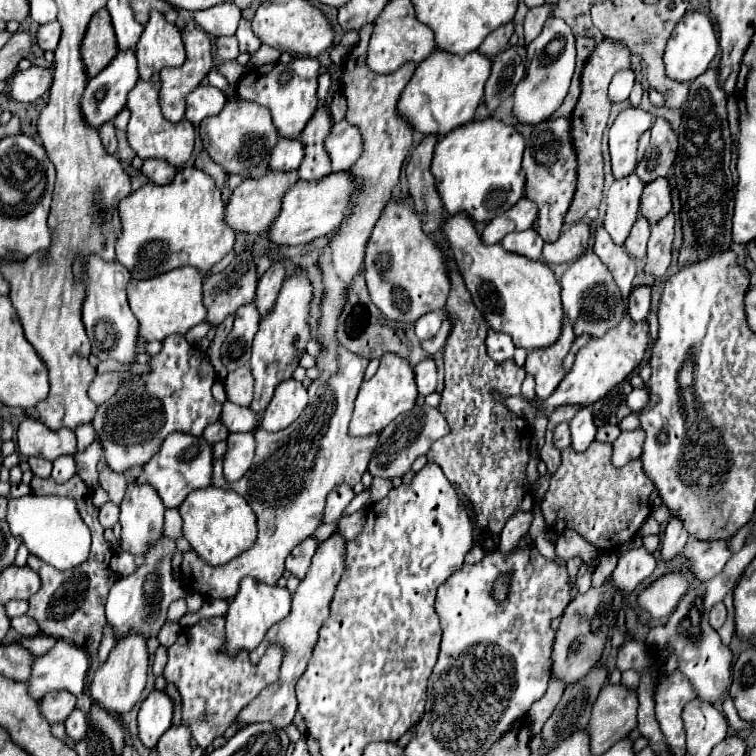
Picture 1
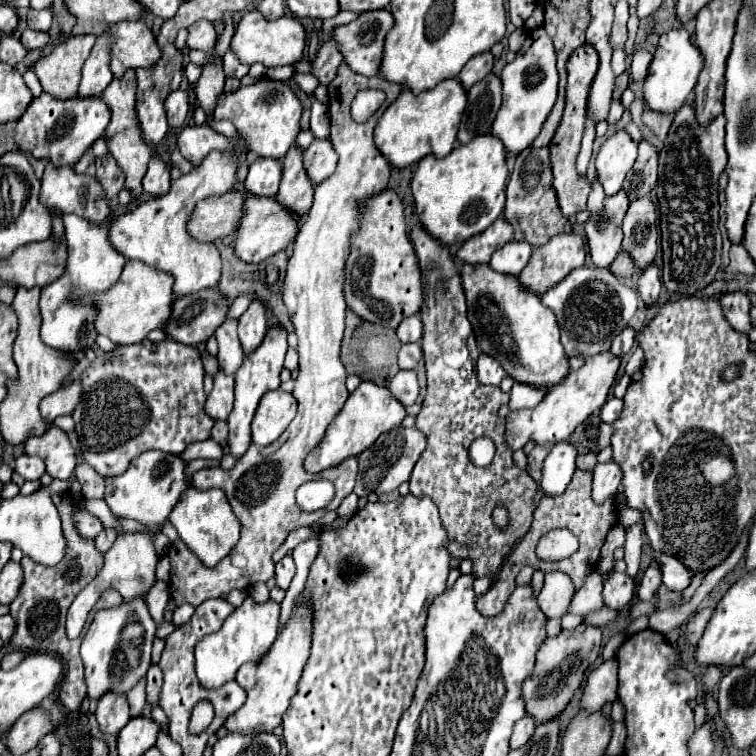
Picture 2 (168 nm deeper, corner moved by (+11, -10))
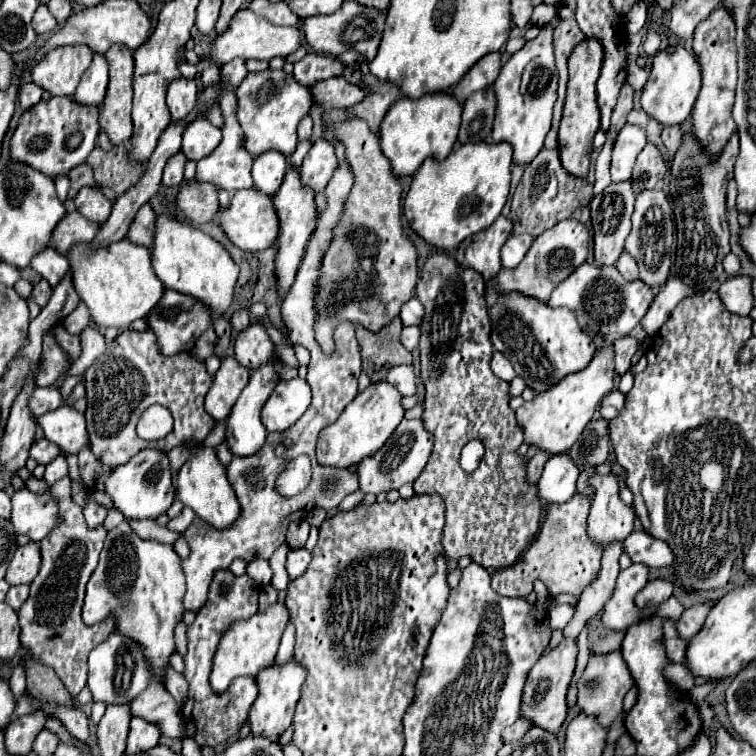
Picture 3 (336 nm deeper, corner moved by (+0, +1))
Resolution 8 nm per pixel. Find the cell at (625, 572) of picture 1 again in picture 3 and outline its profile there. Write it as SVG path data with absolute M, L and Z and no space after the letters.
M633 564L627 570L621 570L613 596L607 600L607 604L601 610L601 622L609 630L621 630L625 632L631 624L637 624L641 616L651 616L655 610L639 612L635 608L635 594L647 584L647 566Z

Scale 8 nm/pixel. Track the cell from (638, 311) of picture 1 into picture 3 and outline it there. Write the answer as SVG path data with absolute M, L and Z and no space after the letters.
M625 336L623 340L615 340L615 372L623 376L631 368L631 358L637 350L637 340L631 336Z

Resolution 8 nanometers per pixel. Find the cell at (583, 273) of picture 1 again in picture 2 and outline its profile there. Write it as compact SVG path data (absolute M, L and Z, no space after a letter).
M578 267L570 271L560 283L550 287L542 295L542 303L556 313L564 351L568 357L576 355L586 359L590 355L610 349L610 343L618 331L622 331L636 311L638 295L634 289L622 285L610 269Z

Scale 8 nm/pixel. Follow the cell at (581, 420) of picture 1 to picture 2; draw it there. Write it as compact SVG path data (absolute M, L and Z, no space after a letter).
M570 441L556 443L552 447L550 455L544 461L544 469L542 469L540 485L544 493L560 495L568 487L572 473L576 469L576 457L578 457L578 451Z

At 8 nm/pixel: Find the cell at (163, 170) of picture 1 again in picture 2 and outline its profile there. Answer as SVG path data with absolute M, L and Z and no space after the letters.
M156 157L148 165L148 171L142 179L142 189L152 197L160 197L168 193L168 187L170 187L170 169L162 159Z

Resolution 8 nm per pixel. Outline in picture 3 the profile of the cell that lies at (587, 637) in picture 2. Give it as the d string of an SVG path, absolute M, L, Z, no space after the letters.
M563 638L561 644L549 652L543 654L537 664L531 668L529 678L523 688L523 698L521 698L521 716L531 722L531 726L539 726L551 734L557 734L565 716L567 716L567 688L573 680L575 672L575 662L577 662L577 642L573 638Z

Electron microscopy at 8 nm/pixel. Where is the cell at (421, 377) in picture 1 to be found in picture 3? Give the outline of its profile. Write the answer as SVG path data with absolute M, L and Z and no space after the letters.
M393 366L385 380L389 384L393 384L403 396L413 396L415 394L415 374L413 374L413 366Z

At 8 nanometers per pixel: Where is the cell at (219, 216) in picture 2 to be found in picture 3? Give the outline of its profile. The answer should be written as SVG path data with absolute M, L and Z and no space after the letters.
M197 180L183 182L177 194L177 206L193 224L211 222L219 210L217 186Z

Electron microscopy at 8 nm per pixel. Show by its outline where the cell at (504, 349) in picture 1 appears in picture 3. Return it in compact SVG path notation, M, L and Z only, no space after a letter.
M495 352L495 354L493 354L491 370L493 370L493 374L495 374L497 378L501 378L501 380L505 380L505 382L511 382L511 380L517 376L515 370L511 368L511 362L509 362L501 352Z

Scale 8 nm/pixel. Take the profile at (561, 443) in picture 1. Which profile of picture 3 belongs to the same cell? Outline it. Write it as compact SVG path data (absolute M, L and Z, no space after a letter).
M537 452L537 454L531 458L531 462L527 464L527 478L525 478L529 484L535 484L535 482L539 480L539 476L541 476L543 466L545 466L547 460L549 460L549 456L543 456L541 452Z

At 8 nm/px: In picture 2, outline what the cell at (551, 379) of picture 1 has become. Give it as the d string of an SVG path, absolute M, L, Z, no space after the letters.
M514 383L512 399L510 399L508 407L516 409L516 411L534 407L536 403L540 403L544 393L546 393L546 387L536 387L536 385L528 385L528 383Z

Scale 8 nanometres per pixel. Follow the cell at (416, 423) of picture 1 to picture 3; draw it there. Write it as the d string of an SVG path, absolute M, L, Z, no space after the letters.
M403 420L395 428L387 444L383 444L383 448L375 456L369 456L363 462L359 462L357 466L359 490L363 494L381 494L381 492L397 490L407 482L413 482L421 474L421 468L427 464L431 446L433 446L431 434L423 428L421 420Z

